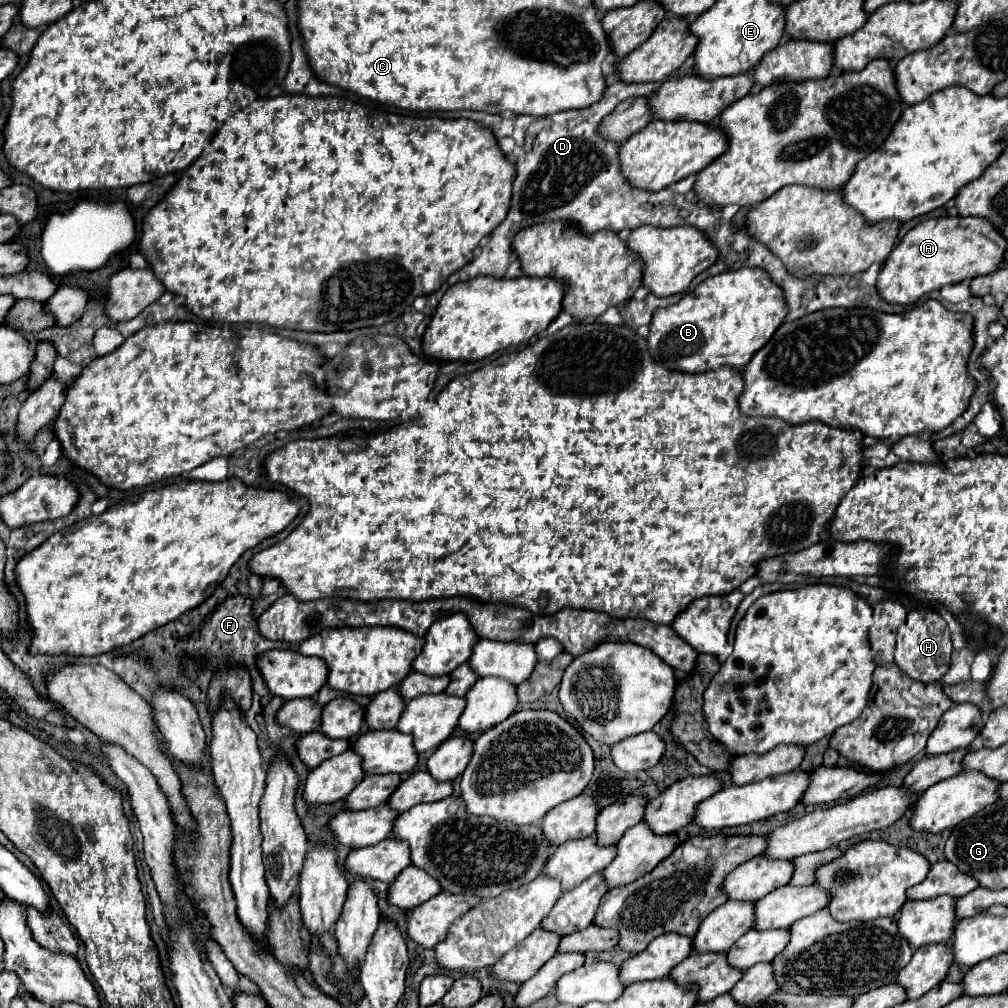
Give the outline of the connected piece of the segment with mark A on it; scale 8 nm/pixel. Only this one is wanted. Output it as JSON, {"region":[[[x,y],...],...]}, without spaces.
{"region":[[[939,216],[939,218],[927,218],[919,222],[915,228],[911,228],[903,240],[893,248],[889,258],[883,264],[883,270],[877,280],[879,294],[891,302],[891,304],[915,304],[923,294],[929,294],[933,290],[941,290],[947,284],[957,284],[963,280],[973,280],[981,274],[991,274],[1003,264],[1007,240],[985,218],[979,216]]]}

